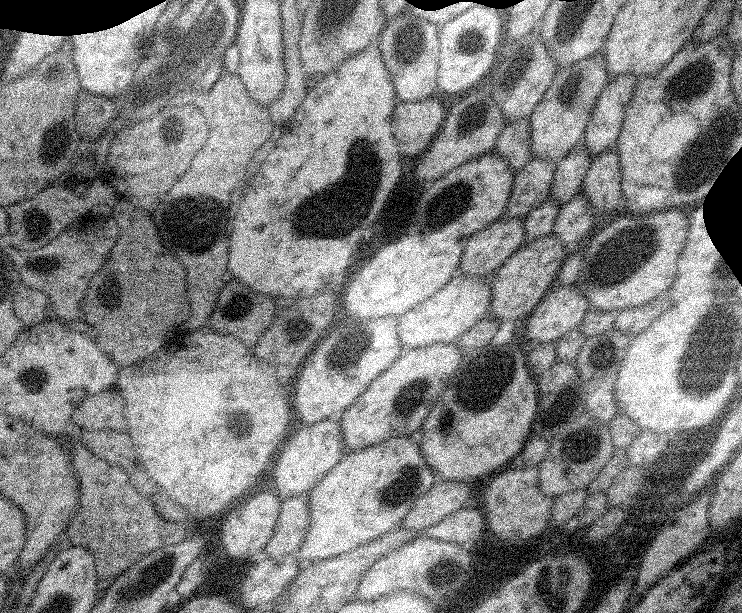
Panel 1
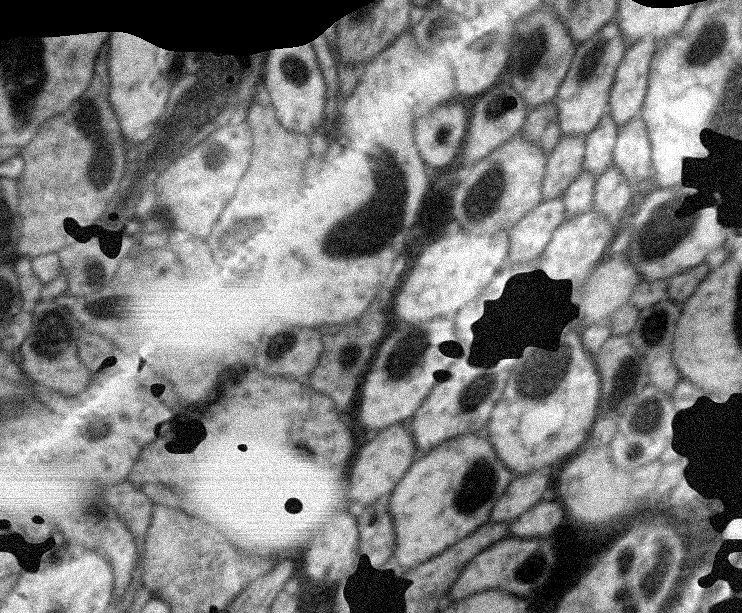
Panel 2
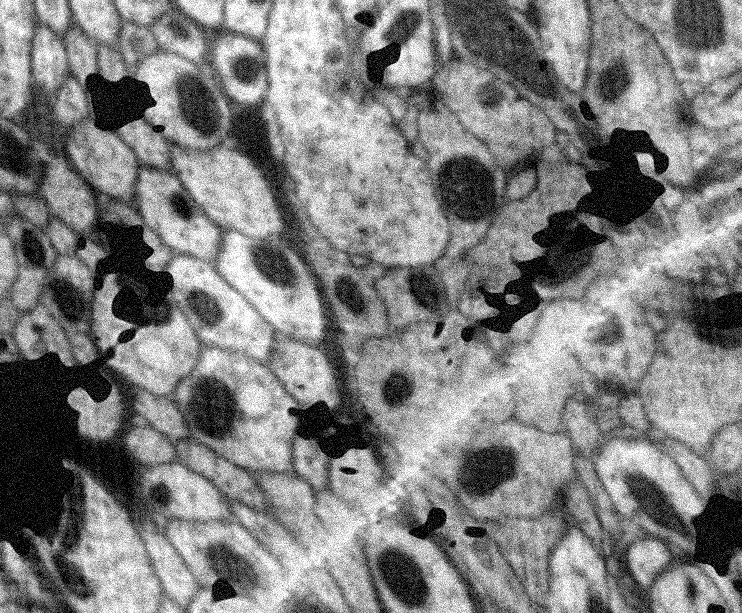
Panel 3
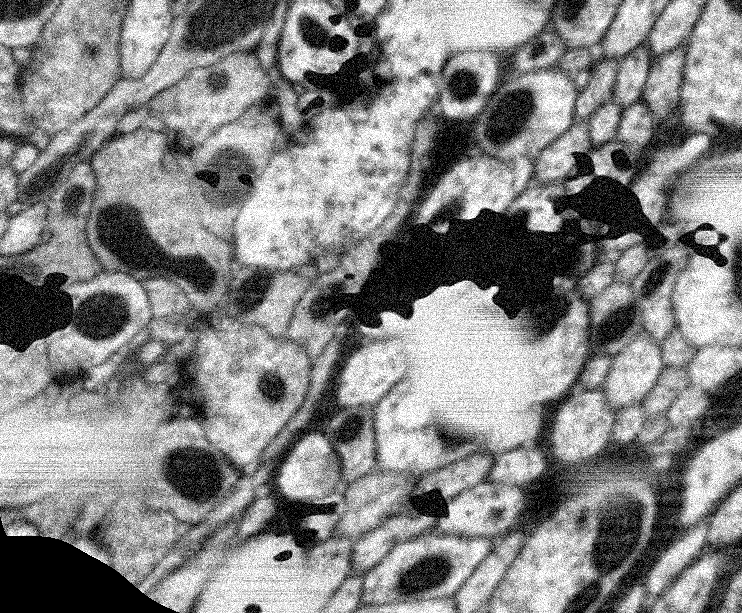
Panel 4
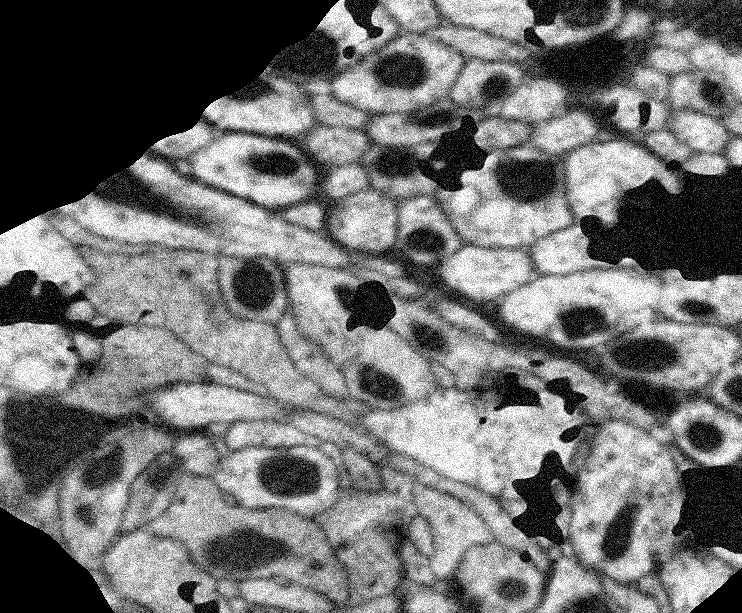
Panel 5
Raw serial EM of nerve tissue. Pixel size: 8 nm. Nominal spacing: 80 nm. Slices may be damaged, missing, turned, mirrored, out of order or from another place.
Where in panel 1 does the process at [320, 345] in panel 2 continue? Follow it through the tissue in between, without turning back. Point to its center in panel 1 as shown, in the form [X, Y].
[239, 312]

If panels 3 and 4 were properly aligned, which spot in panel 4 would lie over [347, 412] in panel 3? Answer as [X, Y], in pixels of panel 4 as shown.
[316, 414]

